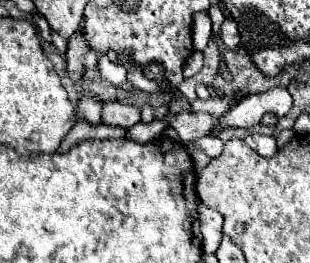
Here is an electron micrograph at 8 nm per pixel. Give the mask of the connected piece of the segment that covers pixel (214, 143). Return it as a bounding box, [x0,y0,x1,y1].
[187,136,223,158]

